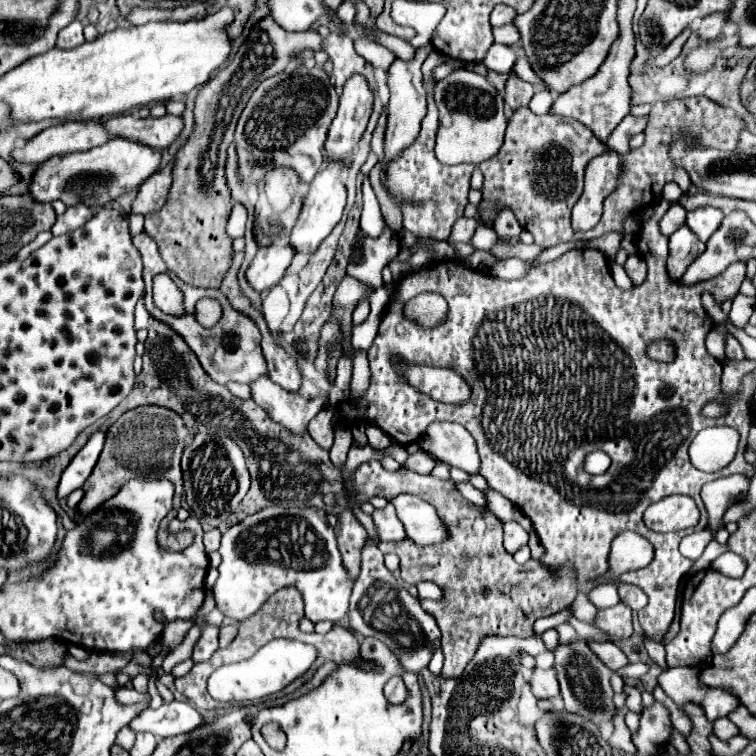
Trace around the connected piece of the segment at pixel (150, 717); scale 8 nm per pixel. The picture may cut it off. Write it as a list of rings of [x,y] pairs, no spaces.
[[[184,700],[164,702],[158,710],[144,710],[136,720],[132,720],[130,728],[134,732],[152,732],[156,738],[178,736],[184,732],[192,732],[206,720],[196,712],[196,708]]]

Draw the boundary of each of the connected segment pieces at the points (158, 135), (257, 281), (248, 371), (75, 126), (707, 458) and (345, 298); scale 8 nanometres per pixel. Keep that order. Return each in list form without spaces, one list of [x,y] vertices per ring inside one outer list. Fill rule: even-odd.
[[[130,114],[114,116],[104,122],[112,136],[132,136],[132,140],[144,140],[154,148],[168,148],[184,130],[184,120],[172,114],[162,118],[134,118]]]
[[[290,242],[288,244],[262,246],[246,270],[248,282],[258,292],[270,290],[272,286],[276,286],[282,280],[282,276],[286,274],[286,268],[290,266],[294,254],[296,254],[296,250]]]
[[[168,272],[170,278],[176,282],[176,286],[182,290],[184,294],[184,314],[182,316],[172,316],[170,320],[164,320],[166,324],[172,324],[172,328],[176,328],[176,332],[180,332],[180,336],[184,336],[184,340],[188,342],[188,346],[196,352],[202,368],[212,376],[212,380],[216,380],[218,384],[228,384],[228,382],[242,382],[242,384],[250,384],[262,376],[268,376],[268,370],[266,370],[266,360],[262,356],[262,350],[260,350],[260,330],[256,326],[256,322],[246,316],[244,312],[236,310],[230,306],[228,298],[222,294],[220,288],[196,288],[196,286],[188,286],[184,284],[176,274]],[[204,296],[210,296],[210,298],[216,298],[222,308],[224,308],[224,314],[220,318],[220,322],[212,328],[202,328],[194,316],[190,314],[190,310],[194,308],[194,304],[204,298]]]
[[[64,122],[58,126],[50,126],[42,130],[38,136],[28,140],[22,148],[14,150],[14,158],[18,162],[42,164],[52,156],[62,156],[66,152],[82,152],[96,144],[106,144],[110,134],[102,126],[102,122]]]
[[[714,426],[704,428],[698,432],[698,436],[692,440],[688,454],[692,464],[702,472],[718,472],[726,464],[732,462],[738,446],[738,432],[726,426]],[[700,444],[700,446],[698,446]],[[722,454],[722,464],[718,466],[718,458]]]
[[[346,276],[340,282],[340,286],[338,286],[336,294],[334,294],[332,314],[342,324],[342,346],[348,352],[352,352],[352,344],[350,344],[350,340],[352,340],[352,310],[372,290],[374,288],[370,284],[364,284],[358,278],[354,278],[354,276]]]

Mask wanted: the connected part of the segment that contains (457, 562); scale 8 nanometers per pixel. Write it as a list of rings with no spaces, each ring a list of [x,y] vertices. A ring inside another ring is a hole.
[[[372,460],[354,472],[354,490],[354,500],[358,504],[372,496],[394,498],[408,492],[416,494],[430,502],[440,520],[448,526],[450,534],[442,544],[419,547],[408,537],[402,541],[378,543],[383,554],[398,554],[404,582],[418,584],[420,572],[428,572],[428,580],[444,592],[442,602],[422,602],[422,608],[436,618],[438,628],[442,630],[442,650],[446,648],[442,676],[456,678],[464,672],[468,660],[472,660],[476,652],[476,644],[480,644],[480,636],[532,636],[532,624],[538,618],[564,610],[576,596],[572,564],[562,566],[558,572],[544,568],[538,560],[530,560],[522,566],[516,564],[512,554],[502,546],[502,520],[498,520],[488,508],[480,508],[464,500],[452,480],[420,476],[410,470],[388,472],[380,461]],[[476,518],[486,524],[484,530],[474,528]]]

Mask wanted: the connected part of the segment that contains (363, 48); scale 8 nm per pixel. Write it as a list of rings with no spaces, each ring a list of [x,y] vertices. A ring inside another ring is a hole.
[[[356,38],[354,48],[362,58],[366,58],[370,64],[374,64],[374,68],[382,68],[382,70],[388,70],[388,66],[396,58],[388,48],[380,46],[380,44],[372,42],[372,40],[364,40],[364,38],[360,38],[360,40]]]

